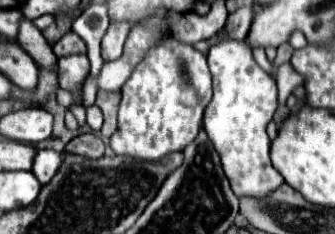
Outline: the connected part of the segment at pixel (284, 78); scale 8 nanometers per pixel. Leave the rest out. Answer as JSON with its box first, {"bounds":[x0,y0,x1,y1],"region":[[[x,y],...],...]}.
{"bounds":[276,64,304,104],"region":[[[290,64],[278,66],[276,74],[278,74],[278,76],[276,76],[276,82],[278,82],[278,102],[280,102],[280,104],[286,104],[286,98],[292,94],[294,84],[298,84],[298,86],[304,84],[304,76],[296,74]]]}

